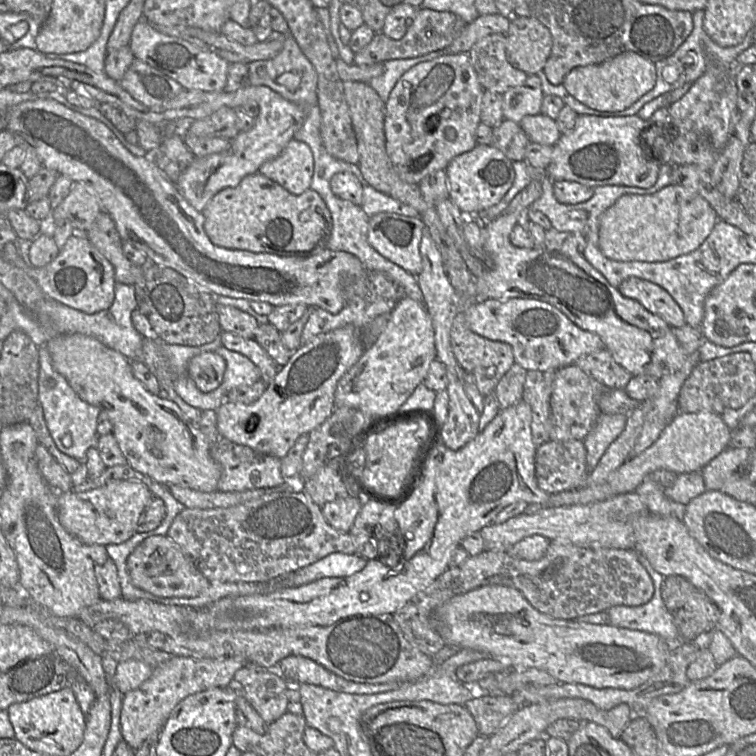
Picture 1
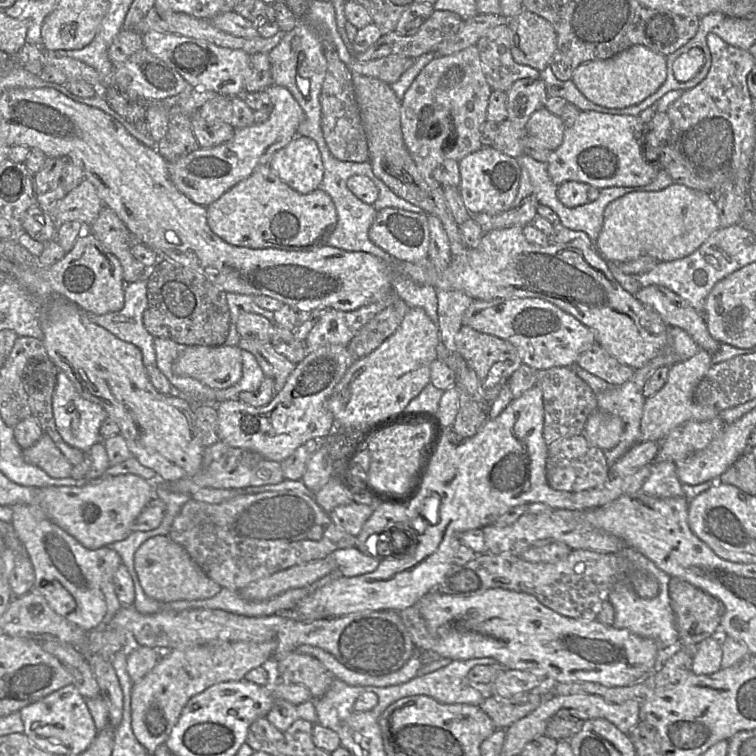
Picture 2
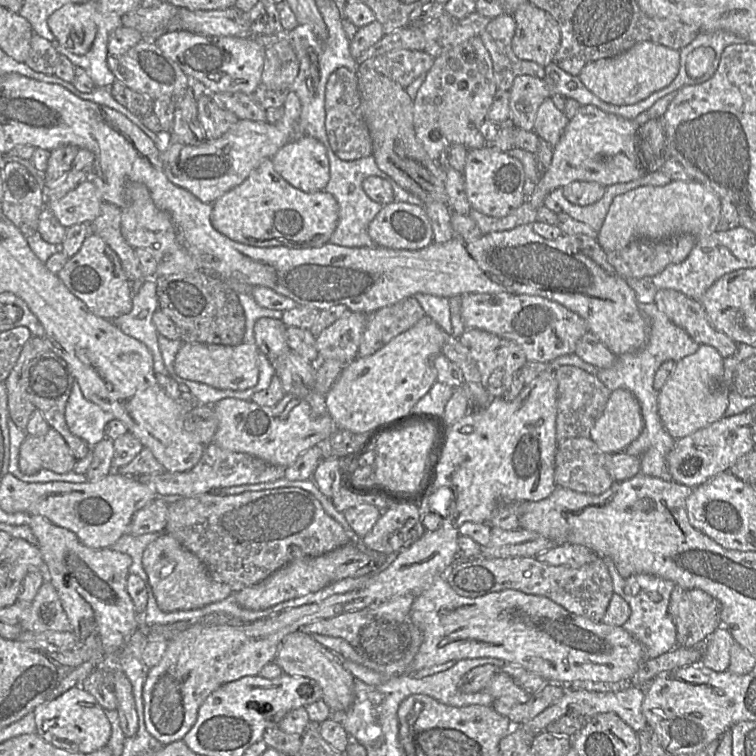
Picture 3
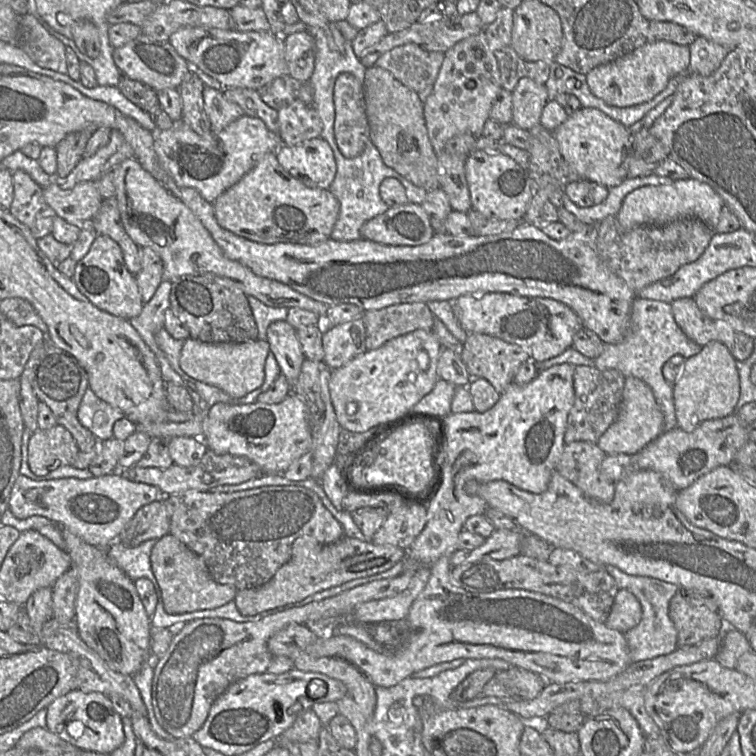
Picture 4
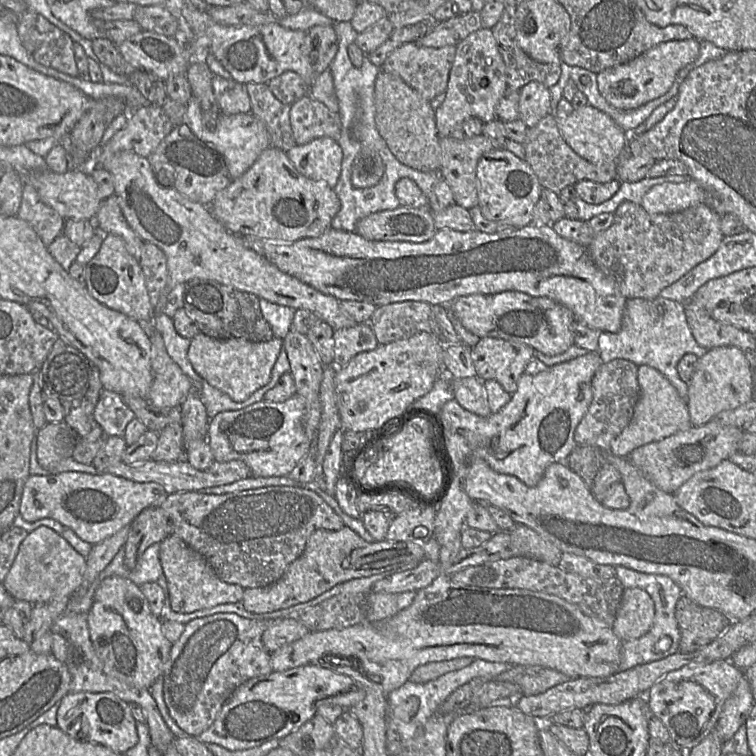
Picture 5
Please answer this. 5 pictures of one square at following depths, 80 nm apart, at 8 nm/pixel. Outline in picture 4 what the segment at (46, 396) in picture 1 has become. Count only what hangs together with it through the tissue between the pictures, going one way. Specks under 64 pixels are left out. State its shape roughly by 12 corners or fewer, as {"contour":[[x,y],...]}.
{"contour":[[89,388],[77,416],[99,442],[114,438],[121,410]]}

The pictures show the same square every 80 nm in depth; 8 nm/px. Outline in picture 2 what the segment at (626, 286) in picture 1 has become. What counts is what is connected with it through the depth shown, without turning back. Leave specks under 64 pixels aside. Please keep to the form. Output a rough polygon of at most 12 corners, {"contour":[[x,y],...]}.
{"contour":[[662,285],[635,296],[710,353],[720,347],[705,316]]}

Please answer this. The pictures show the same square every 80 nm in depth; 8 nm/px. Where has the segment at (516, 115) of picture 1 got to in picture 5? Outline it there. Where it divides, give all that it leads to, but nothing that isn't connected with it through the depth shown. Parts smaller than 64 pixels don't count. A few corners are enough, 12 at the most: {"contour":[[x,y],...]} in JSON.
{"contour":[[530,81],[519,91],[528,128],[552,113],[550,90]]}

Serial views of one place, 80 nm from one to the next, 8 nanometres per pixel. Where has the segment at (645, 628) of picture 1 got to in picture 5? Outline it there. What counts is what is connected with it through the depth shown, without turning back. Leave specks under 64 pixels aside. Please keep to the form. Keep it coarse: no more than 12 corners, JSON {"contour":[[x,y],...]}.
{"contour":[[614,566],[625,589],[655,603],[651,629],[622,645],[617,672],[679,651],[681,587],[669,577]]}

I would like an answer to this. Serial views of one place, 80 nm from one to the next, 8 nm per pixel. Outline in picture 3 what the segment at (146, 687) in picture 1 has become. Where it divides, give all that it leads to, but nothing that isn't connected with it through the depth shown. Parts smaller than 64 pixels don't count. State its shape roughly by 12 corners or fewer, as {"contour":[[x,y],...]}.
{"contour":[[355,589],[237,626],[193,623],[143,686],[143,726],[182,740],[220,686],[288,634],[373,605]]}

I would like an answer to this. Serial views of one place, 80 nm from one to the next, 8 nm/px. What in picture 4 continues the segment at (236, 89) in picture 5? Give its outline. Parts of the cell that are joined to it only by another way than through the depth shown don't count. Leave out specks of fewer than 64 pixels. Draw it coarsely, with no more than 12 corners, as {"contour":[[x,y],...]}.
{"contour":[[205,87],[203,102],[213,134],[244,115],[222,89]]}

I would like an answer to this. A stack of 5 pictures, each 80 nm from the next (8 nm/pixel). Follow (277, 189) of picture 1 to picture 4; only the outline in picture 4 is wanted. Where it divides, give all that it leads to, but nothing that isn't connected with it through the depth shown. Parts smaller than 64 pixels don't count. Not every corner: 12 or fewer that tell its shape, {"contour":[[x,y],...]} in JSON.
{"contour":[[266,153],[213,207],[263,244],[321,243],[340,203]]}

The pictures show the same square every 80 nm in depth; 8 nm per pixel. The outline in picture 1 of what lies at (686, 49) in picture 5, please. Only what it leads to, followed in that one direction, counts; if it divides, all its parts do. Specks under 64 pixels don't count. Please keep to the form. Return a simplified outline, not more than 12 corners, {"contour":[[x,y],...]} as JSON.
{"contour":[[634,52],[573,68],[562,85],[582,104],[622,111],[656,83]]}

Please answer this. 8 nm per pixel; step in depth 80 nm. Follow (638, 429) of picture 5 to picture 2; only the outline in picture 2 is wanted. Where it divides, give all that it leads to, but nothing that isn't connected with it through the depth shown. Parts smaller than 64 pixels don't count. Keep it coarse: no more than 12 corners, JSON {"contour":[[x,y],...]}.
{"contour":[[596,409],[583,435],[594,446],[614,448],[624,432],[619,416]]}

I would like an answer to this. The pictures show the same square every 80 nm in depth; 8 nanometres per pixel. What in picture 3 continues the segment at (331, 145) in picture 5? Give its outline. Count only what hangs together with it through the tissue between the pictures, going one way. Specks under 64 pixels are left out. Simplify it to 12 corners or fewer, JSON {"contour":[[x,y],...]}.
{"contour":[[297,136],[271,159],[303,192],[330,179],[326,147]]}

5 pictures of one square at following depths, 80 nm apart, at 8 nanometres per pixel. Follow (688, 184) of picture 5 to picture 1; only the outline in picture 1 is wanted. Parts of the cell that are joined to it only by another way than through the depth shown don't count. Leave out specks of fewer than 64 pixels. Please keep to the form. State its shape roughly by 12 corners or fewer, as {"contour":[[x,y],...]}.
{"contour":[[678,184],[626,194],[601,216],[615,261],[696,250],[719,220]]}

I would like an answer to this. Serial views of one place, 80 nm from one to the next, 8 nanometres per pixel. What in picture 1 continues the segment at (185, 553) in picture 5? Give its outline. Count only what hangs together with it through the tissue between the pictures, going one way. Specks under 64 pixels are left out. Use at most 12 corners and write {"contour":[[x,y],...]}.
{"contour":[[167,535],[129,554],[135,587],[162,598],[210,585]]}

